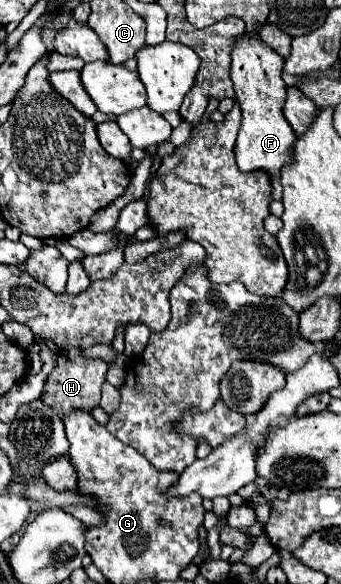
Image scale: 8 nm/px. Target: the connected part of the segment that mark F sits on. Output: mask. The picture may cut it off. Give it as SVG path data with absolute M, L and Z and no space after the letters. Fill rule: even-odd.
M245 33L237 39L233 49L231 79L235 83L235 97L243 111L241 129L235 143L235 159L243 173L247 171L265 171L273 179L273 199L281 199L281 169L293 163L293 145L297 135L283 117L283 105L287 99L287 87L281 79L285 59L277 55L271 47L259 41L259 35L251 37Z

